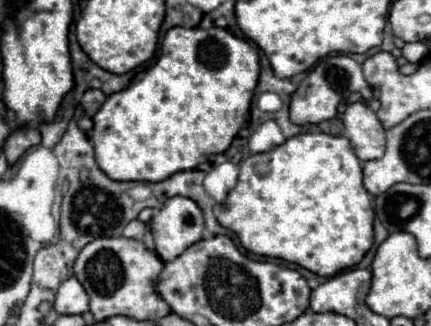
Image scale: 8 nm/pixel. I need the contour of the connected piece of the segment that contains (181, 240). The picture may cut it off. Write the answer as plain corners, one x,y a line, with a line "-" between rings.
171,197
153,215
155,249
163,261
173,261
189,245
197,243
203,233
203,213
195,201

